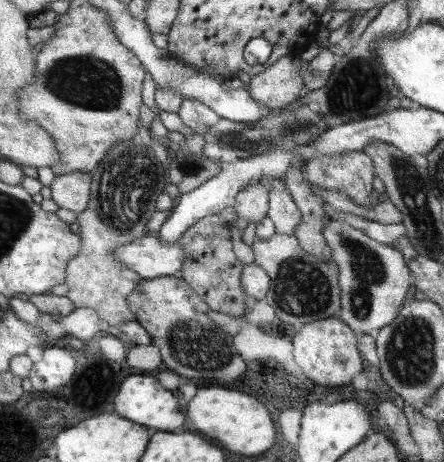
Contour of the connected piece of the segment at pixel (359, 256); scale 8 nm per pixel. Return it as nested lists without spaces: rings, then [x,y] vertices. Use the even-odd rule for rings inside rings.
[[[330,219],[321,227],[321,236],[330,248],[331,261],[338,269],[341,295],[340,311],[336,317],[360,335],[376,332],[388,325],[413,282],[402,255],[392,245],[376,242],[345,222]]]

